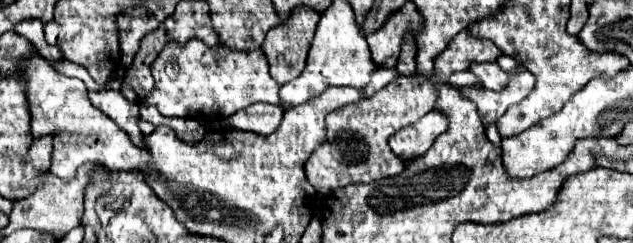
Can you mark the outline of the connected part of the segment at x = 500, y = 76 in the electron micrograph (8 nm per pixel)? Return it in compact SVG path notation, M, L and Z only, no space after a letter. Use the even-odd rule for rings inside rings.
M483 62L483 64L471 64L469 68L471 74L483 80L487 90L501 90L505 82L509 82L509 74L503 72L495 62Z

